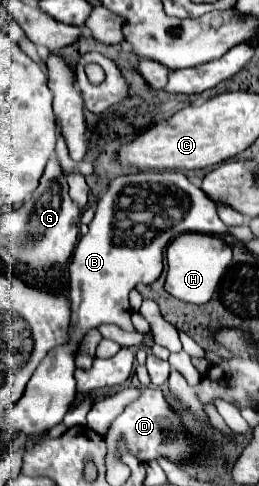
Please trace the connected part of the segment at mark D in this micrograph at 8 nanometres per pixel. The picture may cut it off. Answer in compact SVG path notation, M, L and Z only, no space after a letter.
M158 387L142 389L138 399L128 403L124 411L112 421L104 437L108 445L108 453L116 453L116 443L120 437L128 441L128 449L144 463L158 459L158 457L168 457L172 461L184 461L184 459L192 459L194 453L200 453L200 447L186 439L182 425L178 423L176 415L170 411L164 399L164 393Z

